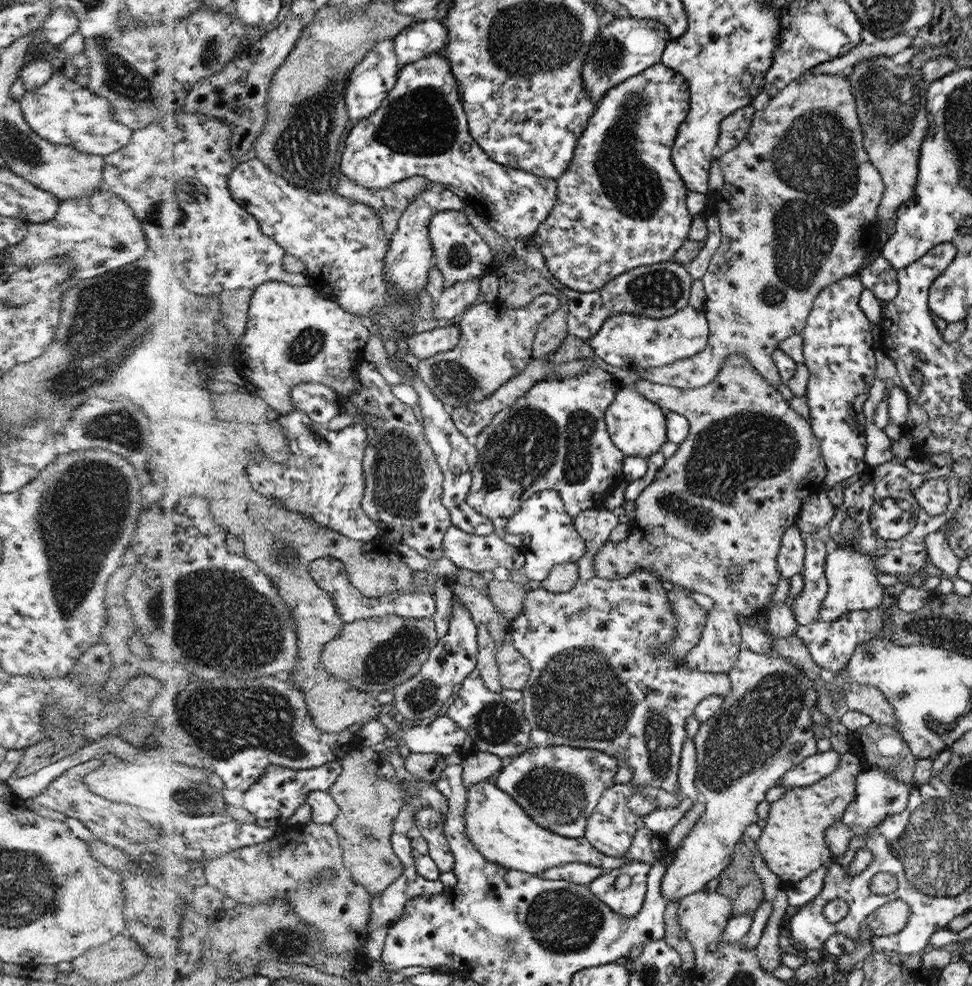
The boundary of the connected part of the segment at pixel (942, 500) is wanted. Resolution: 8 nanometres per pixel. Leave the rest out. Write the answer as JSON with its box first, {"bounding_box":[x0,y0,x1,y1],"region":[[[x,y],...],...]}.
{"bounding_box":[913,476,950,516],"region":[[[946,476],[930,479],[914,489],[913,496],[926,514],[936,516],[936,514],[942,514],[946,510],[950,500],[948,481],[949,478]]]}

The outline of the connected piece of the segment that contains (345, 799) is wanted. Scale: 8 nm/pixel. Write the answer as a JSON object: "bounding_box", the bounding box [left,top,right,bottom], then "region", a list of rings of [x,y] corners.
{"bounding_box":[330,746,407,896],"region":[[[360,746],[352,751],[342,761],[345,771],[330,790],[341,806],[340,816],[333,825],[339,831],[345,862],[372,896],[384,894],[407,869],[393,845],[394,823],[405,807],[406,795],[399,781],[380,776],[380,758],[374,746]]]}

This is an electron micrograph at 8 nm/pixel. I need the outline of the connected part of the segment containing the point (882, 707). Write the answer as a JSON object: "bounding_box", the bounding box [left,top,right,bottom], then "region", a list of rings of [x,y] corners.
{"bounding_box":[842,684,897,728],"region":[[[856,684],[850,690],[842,691],[842,694],[848,699],[850,707],[861,712],[868,712],[873,722],[879,722],[893,728],[897,724],[894,707],[886,701],[880,688]]]}

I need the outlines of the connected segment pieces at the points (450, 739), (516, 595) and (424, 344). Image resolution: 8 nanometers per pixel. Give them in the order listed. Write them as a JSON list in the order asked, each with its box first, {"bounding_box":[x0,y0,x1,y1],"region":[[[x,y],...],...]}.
[{"bounding_box":[396,715,475,758],"region":[[[446,715],[434,722],[404,726],[396,733],[397,739],[408,744],[410,753],[436,753],[444,757],[459,754],[465,758],[475,750],[475,741],[468,731]]]},{"bounding_box":[489,578,527,620],"region":[[[494,578],[489,582],[492,602],[509,620],[516,618],[523,610],[527,591],[526,586],[512,581],[500,581]]]},{"bounding_box":[407,325,460,360],"region":[[[454,325],[415,333],[407,336],[407,348],[416,356],[416,360],[427,359],[452,350],[458,344],[460,333],[460,329]]]}]

